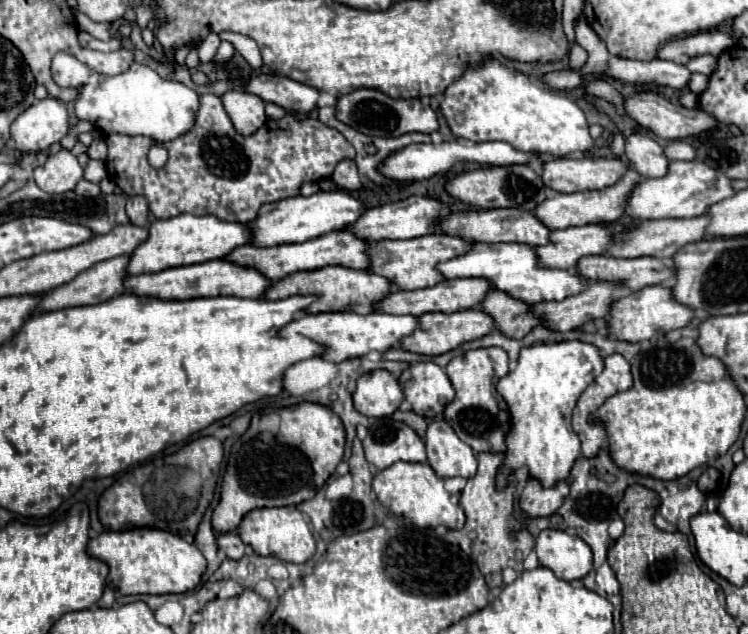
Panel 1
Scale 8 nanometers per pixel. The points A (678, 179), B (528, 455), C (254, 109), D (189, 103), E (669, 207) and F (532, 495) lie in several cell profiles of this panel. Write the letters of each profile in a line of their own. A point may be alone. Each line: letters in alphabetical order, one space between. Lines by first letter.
A E
B
C
D
F

